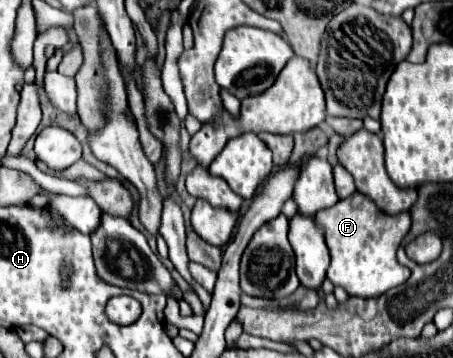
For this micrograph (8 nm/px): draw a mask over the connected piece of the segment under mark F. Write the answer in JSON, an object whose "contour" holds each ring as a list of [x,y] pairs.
{"contour":[[[354,192],[350,198],[320,210],[316,222],[326,230],[326,244],[332,256],[326,276],[334,286],[342,286],[350,296],[376,298],[408,280],[410,270],[396,260],[396,250],[410,230],[410,212],[384,214],[372,198]]]}

